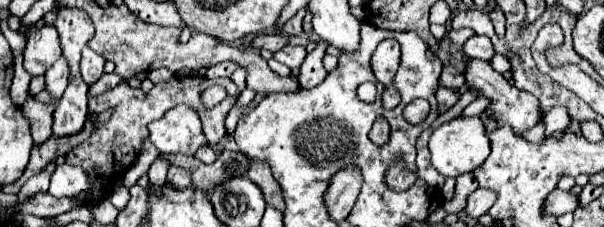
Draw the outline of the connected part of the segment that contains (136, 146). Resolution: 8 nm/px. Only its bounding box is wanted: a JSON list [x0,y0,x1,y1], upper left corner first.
[65,77,239,201]

